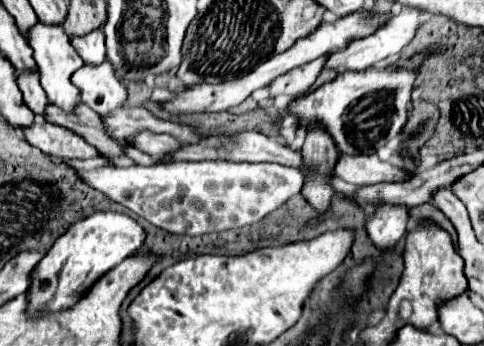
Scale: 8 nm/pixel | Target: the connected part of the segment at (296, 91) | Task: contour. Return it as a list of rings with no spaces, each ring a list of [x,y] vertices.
[[[320,57],[318,61],[312,61],[312,63],[306,63],[306,65],[300,65],[300,67],[294,67],[290,69],[288,73],[276,77],[270,85],[268,85],[268,91],[270,91],[270,97],[278,97],[278,95],[290,95],[290,97],[296,97],[296,95],[302,95],[306,93],[316,77],[320,75],[322,71],[322,61],[326,61],[326,57]]]

